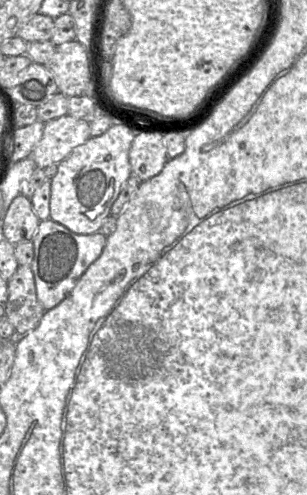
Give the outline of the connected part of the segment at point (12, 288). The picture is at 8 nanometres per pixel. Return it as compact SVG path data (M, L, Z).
M19 265L7 280L8 299L4 304L5 317L14 326L17 336L35 329L46 310L39 302L30 266Z

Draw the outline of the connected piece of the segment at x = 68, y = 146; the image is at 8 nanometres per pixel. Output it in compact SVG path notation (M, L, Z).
M67 114L44 124L42 138L31 156L37 167L45 169L65 160L75 147L90 137L90 123Z

